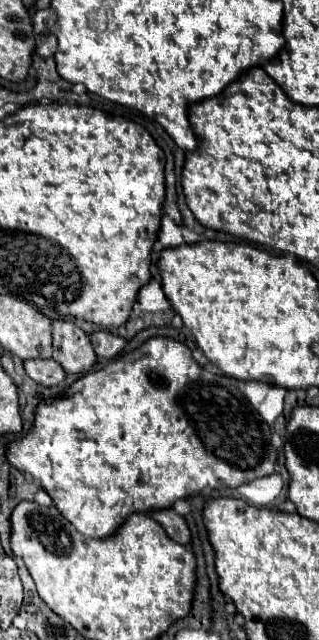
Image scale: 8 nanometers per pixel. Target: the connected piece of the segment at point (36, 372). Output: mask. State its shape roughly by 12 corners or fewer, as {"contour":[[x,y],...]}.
{"contour":[[53,358],[27,360],[25,372],[41,386],[65,380]]}

